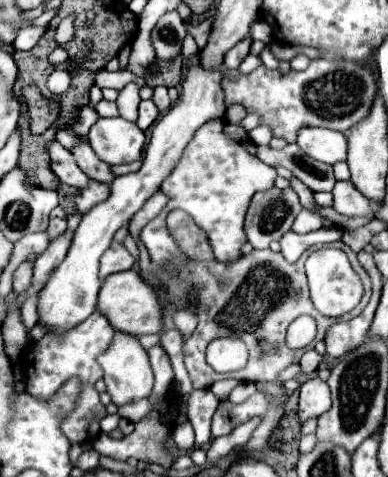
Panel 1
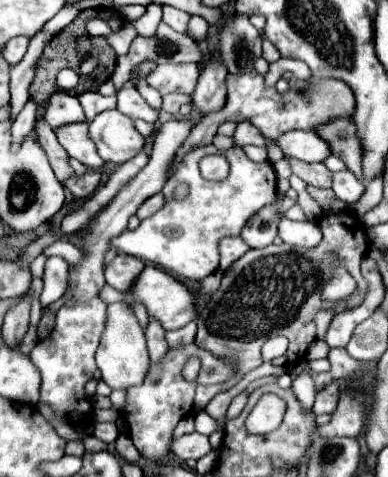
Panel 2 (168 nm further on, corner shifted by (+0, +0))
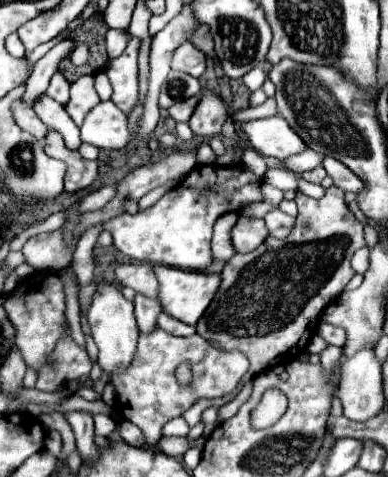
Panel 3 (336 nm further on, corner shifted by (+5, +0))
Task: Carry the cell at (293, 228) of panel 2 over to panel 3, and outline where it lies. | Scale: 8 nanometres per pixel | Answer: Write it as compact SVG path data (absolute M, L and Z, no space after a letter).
M279 208L267 212L263 220L265 220L265 226L267 226L269 232L273 232L273 230L277 230L277 228L281 228L281 226L293 226L293 224L295 224L295 218L283 214Z

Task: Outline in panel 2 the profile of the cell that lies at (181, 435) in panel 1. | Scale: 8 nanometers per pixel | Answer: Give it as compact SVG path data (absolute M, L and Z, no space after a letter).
M186 416L186 418L182 418L180 424L176 426L176 430L174 430L174 438L180 438L180 436L184 436L184 434L192 434L192 432L194 432L194 418L192 418L192 416Z

